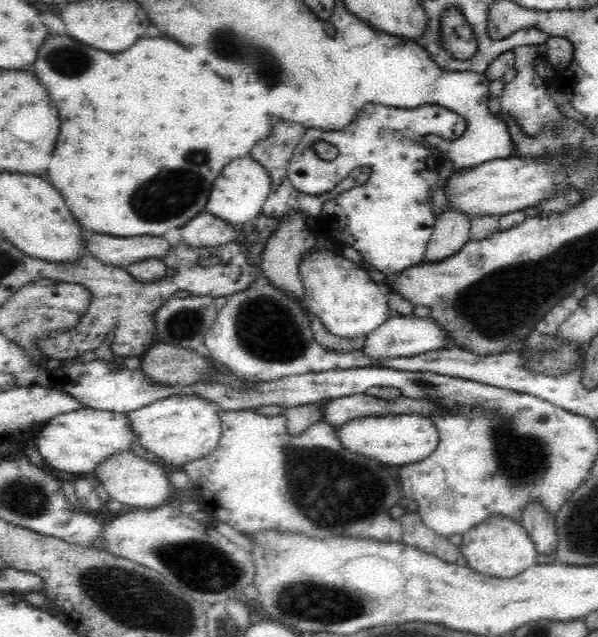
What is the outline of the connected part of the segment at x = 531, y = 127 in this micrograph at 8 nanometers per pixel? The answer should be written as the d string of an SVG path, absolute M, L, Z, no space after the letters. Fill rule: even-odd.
M527 44L527 46L517 46L512 50L515 53L515 78L505 85L500 95L501 113L509 115L519 123L519 127L528 136L537 136L543 127L550 123L559 123L562 120L562 114L555 105L548 92L547 78L539 76L534 70L534 63L537 60L546 60L546 47L539 44Z

